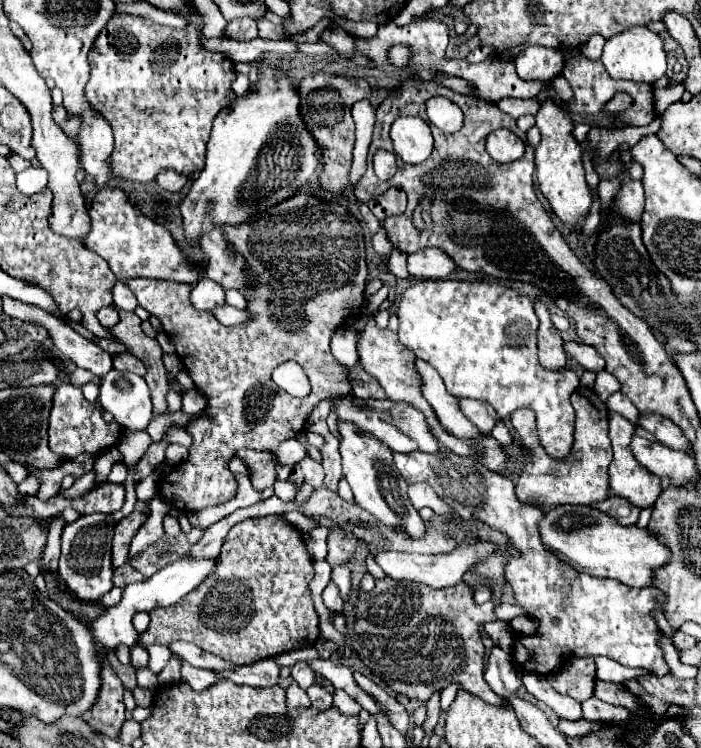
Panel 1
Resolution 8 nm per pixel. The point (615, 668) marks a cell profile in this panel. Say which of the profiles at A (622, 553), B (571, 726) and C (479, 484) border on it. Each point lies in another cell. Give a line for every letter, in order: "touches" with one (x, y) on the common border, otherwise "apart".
A: apart
B: apart
C: touches (621, 663)

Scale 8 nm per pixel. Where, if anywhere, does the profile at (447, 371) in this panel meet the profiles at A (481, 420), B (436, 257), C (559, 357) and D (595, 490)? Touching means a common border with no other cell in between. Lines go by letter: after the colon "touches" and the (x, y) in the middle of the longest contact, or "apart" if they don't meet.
A: touches (483, 401)
B: touches (429, 278)
C: touches (537, 343)
D: touches (537, 429)

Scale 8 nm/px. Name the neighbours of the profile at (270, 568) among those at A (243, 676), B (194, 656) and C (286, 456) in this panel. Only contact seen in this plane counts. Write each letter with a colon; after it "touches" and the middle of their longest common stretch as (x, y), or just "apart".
A: touches (256, 661)
B: touches (205, 650)
C: apart

